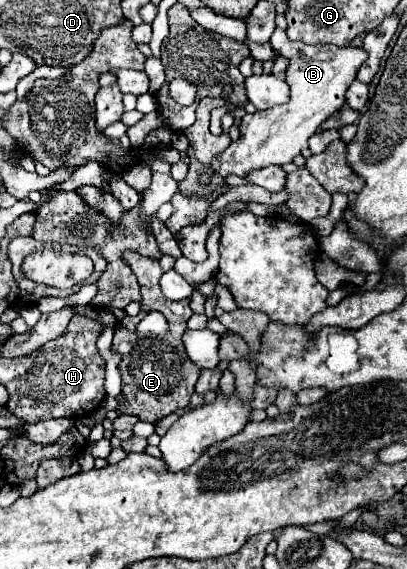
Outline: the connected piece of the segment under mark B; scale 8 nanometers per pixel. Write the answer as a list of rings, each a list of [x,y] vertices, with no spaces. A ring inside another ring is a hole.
[[[276,27],[270,39],[274,51],[290,59],[286,69],[286,81],[290,85],[290,101],[272,109],[256,111],[252,115],[244,115],[240,123],[240,137],[232,141],[218,157],[214,157],[210,169],[210,177],[200,175],[198,183],[208,185],[214,171],[224,179],[228,175],[246,177],[250,171],[268,167],[268,165],[286,165],[290,163],[302,149],[308,149],[308,139],[318,131],[320,123],[326,117],[334,115],[342,105],[342,95],[356,79],[356,71],[366,61],[364,49],[354,47],[336,47],[336,45],[306,45],[302,41],[290,41],[286,31]]]

